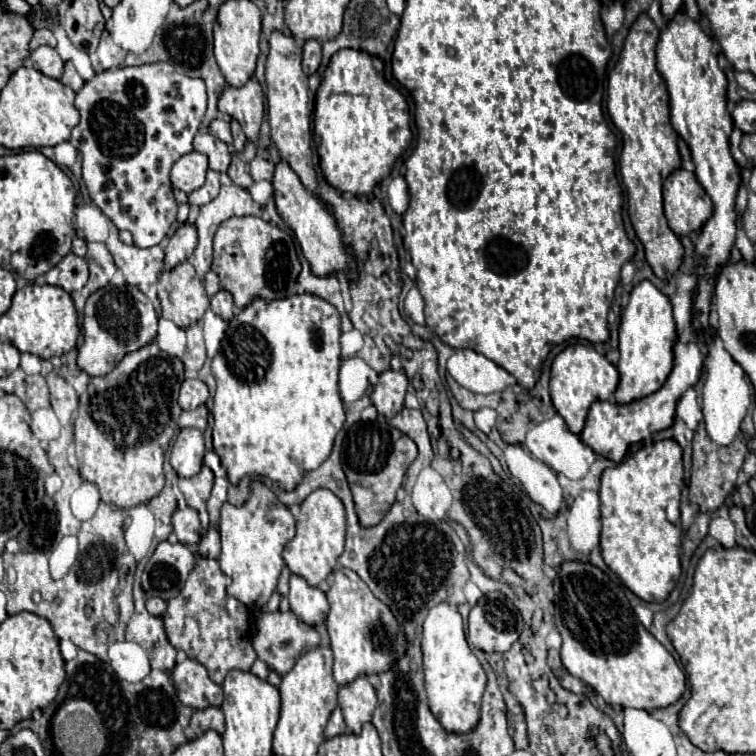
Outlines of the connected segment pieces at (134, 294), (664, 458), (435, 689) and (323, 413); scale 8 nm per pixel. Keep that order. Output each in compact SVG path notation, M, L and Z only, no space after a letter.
M106 285L88 297L84 307L84 343L78 349L78 367L90 377L108 375L126 353L150 345L156 337L158 315L152 301L134 285Z
M662 439L628 455L622 463L608 467L601 475L600 551L604 563L620 577L620 581L642 601L662 603L676 587L680 577L680 497L684 489L682 449L674 439Z
M438 603L428 611L422 629L422 655L428 705L434 717L448 731L464 733L472 729L480 717L480 699L486 687L486 673L466 643L464 623L454 605Z
M312 293L290 295L290 297L274 299L274 301L254 297L252 303L246 305L242 311L238 311L228 325L230 325L230 335L226 337L228 339L226 349L220 351L212 359L212 373L214 373L216 385L218 385L216 393L214 393L214 409L212 409L212 417L214 417L214 431L212 431L214 451L220 455L224 467L228 471L228 479L232 483L238 483L244 475L256 473L256 475L264 475L264 477L270 477L270 479L278 481L286 491L294 489L300 483L300 477L306 471L320 467L322 461L330 455L332 445L334 445L334 437L342 429L344 419L346 419L344 403L342 403L342 397L340 397L340 391L338 391L338 367L340 367L340 361L342 361L340 341L338 341L340 339L340 315L332 305L328 305L328 301L324 301L322 297L312 295Z

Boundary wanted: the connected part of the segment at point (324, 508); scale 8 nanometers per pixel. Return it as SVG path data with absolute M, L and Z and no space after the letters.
M320 487L312 491L300 505L296 535L284 547L284 561L290 571L304 577L310 585L318 585L322 579L326 579L344 551L344 527L344 503L330 489Z

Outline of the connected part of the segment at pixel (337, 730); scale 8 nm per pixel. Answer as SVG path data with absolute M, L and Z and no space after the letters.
M336 707L328 719L328 725L324 729L324 735L326 737L334 737L334 735L340 735L340 733L346 733L346 723L344 723L344 717L342 717L342 711L340 707Z

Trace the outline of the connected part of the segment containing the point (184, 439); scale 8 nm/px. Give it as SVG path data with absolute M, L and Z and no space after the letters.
M182 429L174 441L170 463L180 477L200 473L204 461L204 437L200 429Z

